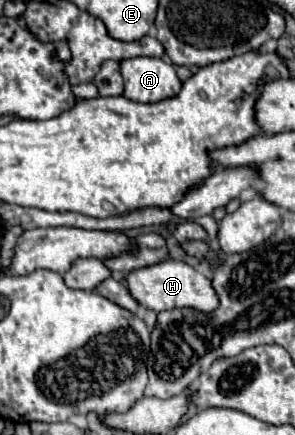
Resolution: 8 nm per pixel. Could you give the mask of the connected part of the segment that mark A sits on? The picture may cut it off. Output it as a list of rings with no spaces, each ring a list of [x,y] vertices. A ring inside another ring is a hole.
[[[134,57],[122,61],[124,95],[140,103],[156,103],[176,95],[182,81],[170,63],[156,57]]]

